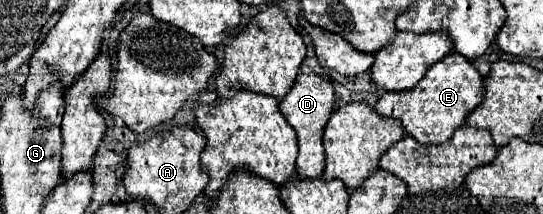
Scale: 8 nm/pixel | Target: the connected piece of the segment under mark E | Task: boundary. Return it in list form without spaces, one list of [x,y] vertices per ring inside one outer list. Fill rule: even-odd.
[[[449,53],[437,65],[433,65],[427,71],[427,75],[413,89],[405,89],[405,91],[385,91],[379,97],[379,101],[375,105],[375,111],[379,115],[383,115],[383,117],[397,117],[397,119],[401,119],[405,131],[411,137],[415,137],[419,143],[423,143],[423,145],[437,145],[437,143],[447,141],[453,135],[453,131],[465,123],[469,111],[473,111],[473,107],[477,107],[481,103],[481,99],[483,99],[483,77],[479,75],[479,71],[463,55]]]

